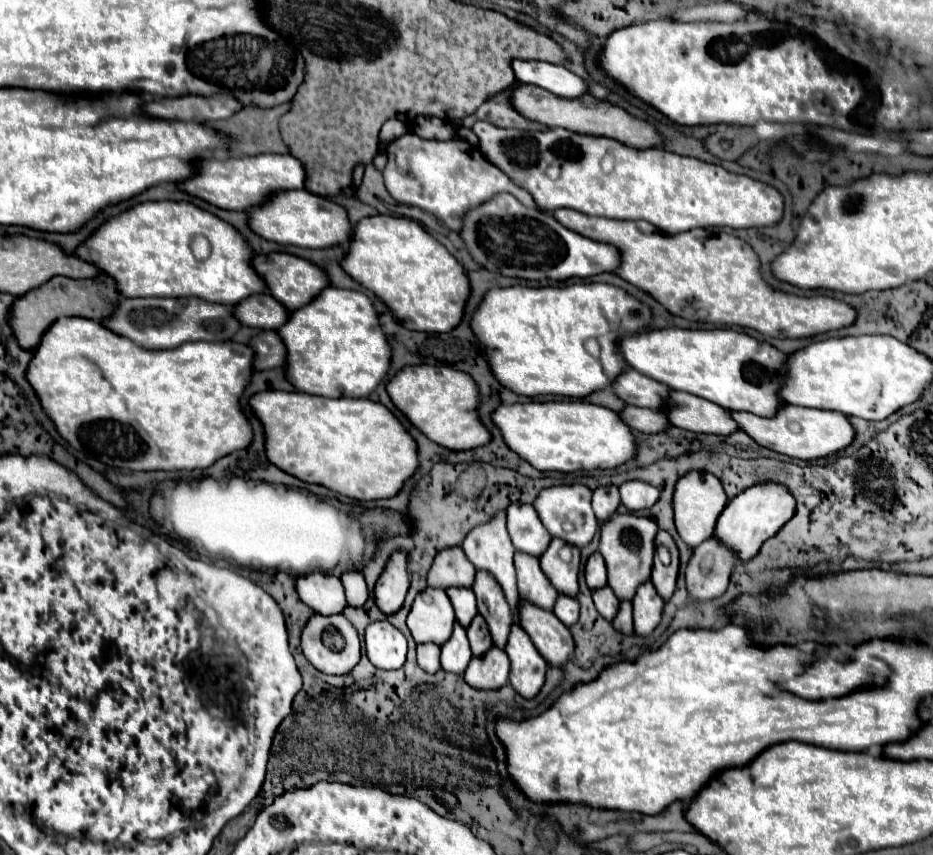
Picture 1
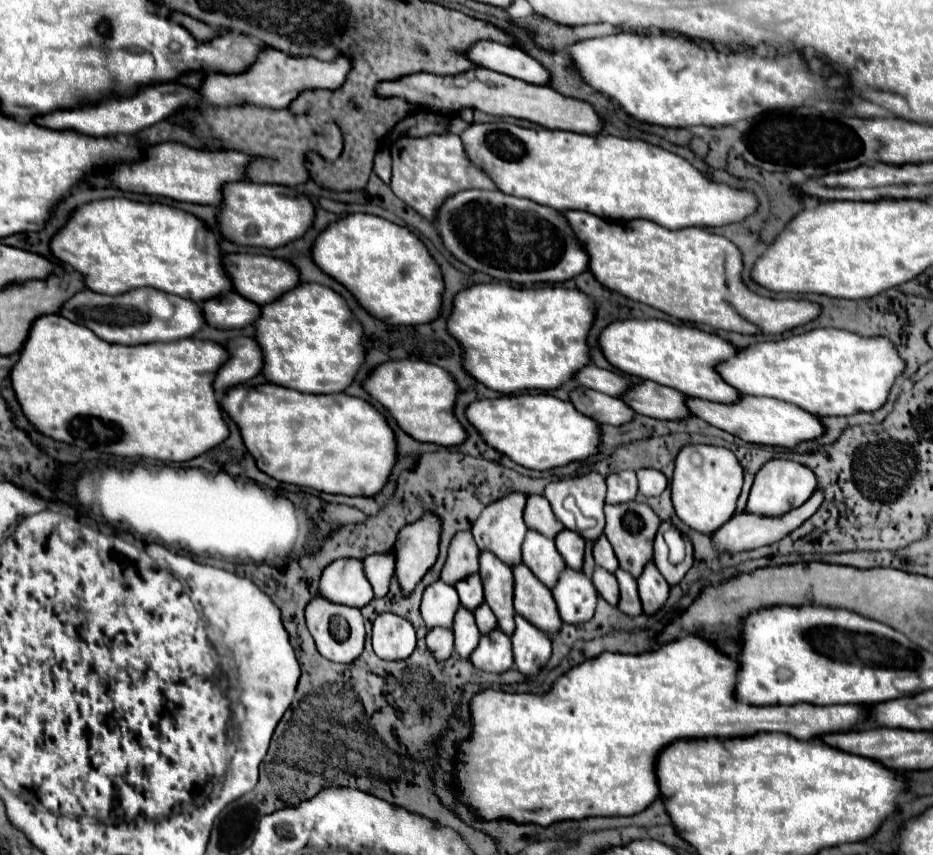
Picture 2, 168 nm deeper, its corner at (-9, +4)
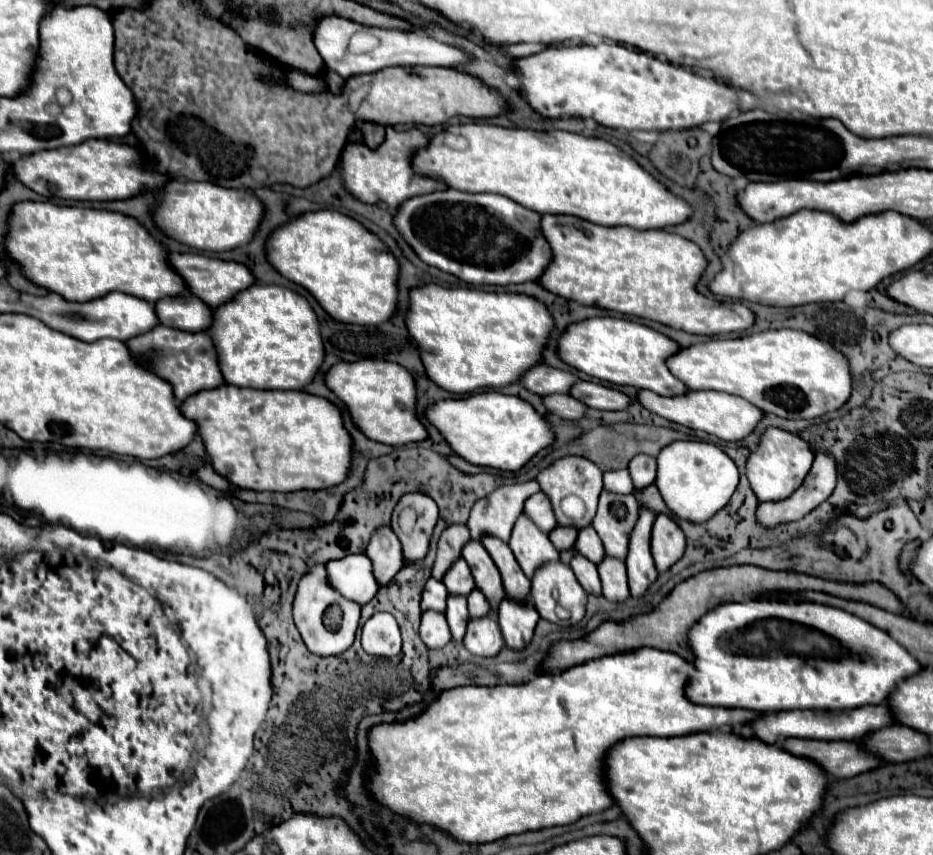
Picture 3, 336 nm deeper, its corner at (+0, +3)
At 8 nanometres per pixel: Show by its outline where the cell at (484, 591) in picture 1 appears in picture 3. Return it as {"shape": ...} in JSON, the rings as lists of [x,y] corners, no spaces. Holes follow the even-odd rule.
{"shape":[[[468,541],[462,549],[462,557],[466,559],[466,563],[472,571],[476,587],[482,589],[482,593],[490,601],[492,609],[498,609],[498,605],[500,605],[502,597],[506,597],[506,593],[504,593],[504,585],[500,579],[500,571],[494,565],[488,551],[482,547],[482,543]]]}

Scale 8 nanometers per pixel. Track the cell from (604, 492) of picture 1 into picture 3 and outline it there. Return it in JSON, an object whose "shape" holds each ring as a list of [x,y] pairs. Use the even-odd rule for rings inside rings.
{"shape":[[[628,469],[604,473],[604,489],[612,493],[634,493],[634,485]]]}

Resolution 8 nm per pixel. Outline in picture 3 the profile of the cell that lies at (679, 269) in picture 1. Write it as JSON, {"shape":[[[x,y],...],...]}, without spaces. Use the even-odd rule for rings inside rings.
{"shape":[[[542,215],[540,231],[554,253],[554,261],[538,285],[558,297],[636,315],[696,335],[742,331],[754,323],[754,315],[744,305],[732,303],[732,309],[714,309],[716,301],[696,293],[694,285],[706,269],[706,259],[698,245],[680,235],[602,227],[570,215]]]}

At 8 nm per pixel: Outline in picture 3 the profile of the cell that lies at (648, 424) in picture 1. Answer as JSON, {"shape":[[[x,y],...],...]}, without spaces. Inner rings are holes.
{"shape":[[[554,393],[548,397],[542,397],[542,403],[552,415],[558,415],[562,419],[580,419],[586,411],[586,405],[572,399],[570,395],[556,395]]]}

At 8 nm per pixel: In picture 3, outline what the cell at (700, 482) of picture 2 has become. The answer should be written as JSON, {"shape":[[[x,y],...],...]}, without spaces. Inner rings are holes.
{"shape":[[[674,441],[672,445],[666,445],[658,453],[656,461],[658,471],[654,485],[658,487],[670,511],[692,523],[708,521],[716,511],[720,511],[730,501],[738,485],[738,469],[734,461],[714,443]]]}

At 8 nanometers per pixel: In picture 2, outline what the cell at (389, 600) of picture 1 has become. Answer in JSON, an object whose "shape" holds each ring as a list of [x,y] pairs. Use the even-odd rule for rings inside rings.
{"shape":[[[433,514],[401,528],[395,542],[395,576],[399,588],[409,596],[425,572],[435,564],[439,552],[439,520]]]}

